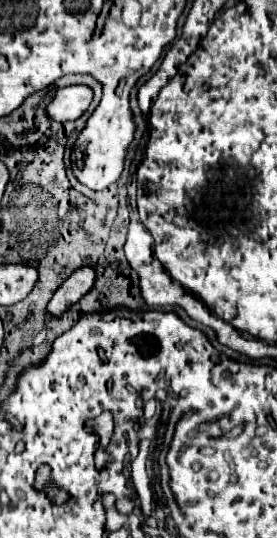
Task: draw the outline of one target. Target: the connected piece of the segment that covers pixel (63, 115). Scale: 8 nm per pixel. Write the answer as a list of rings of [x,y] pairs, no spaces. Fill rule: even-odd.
[[[70,86],[56,90],[52,102],[46,104],[46,114],[54,122],[68,122],[80,118],[92,102],[92,90],[88,86]]]

